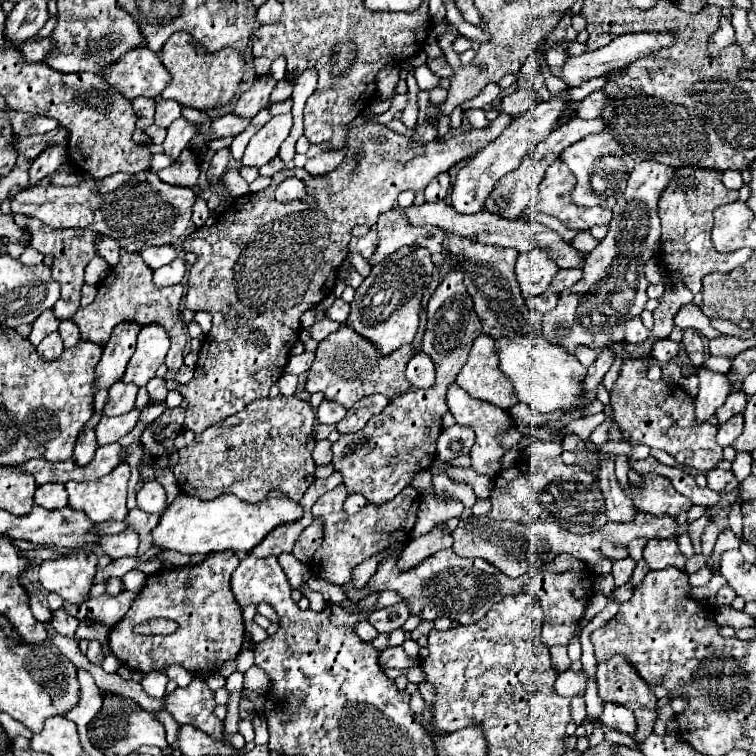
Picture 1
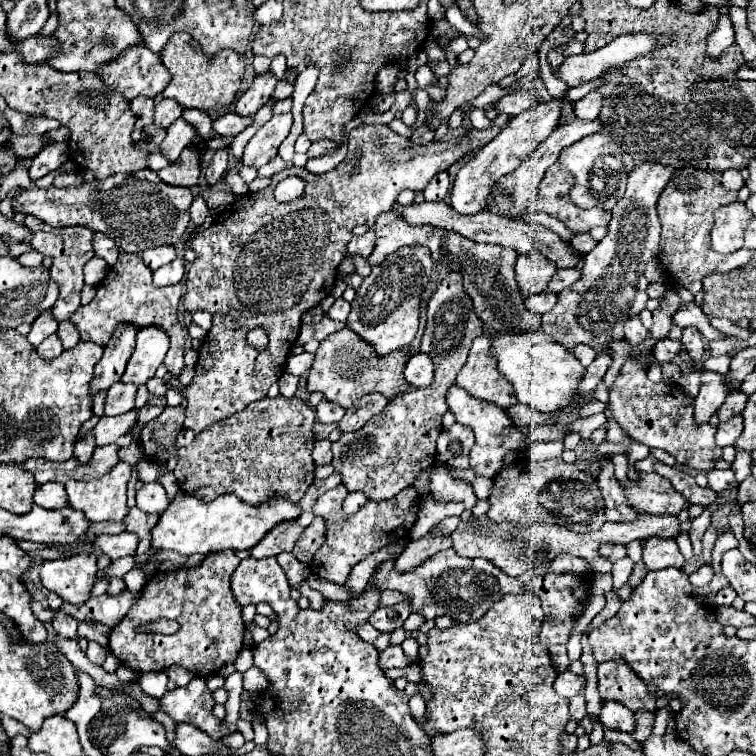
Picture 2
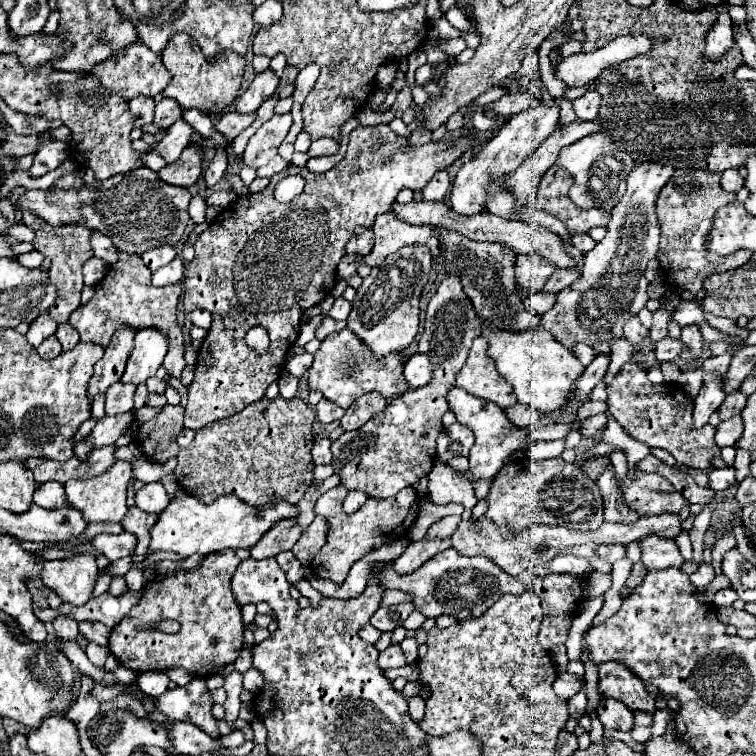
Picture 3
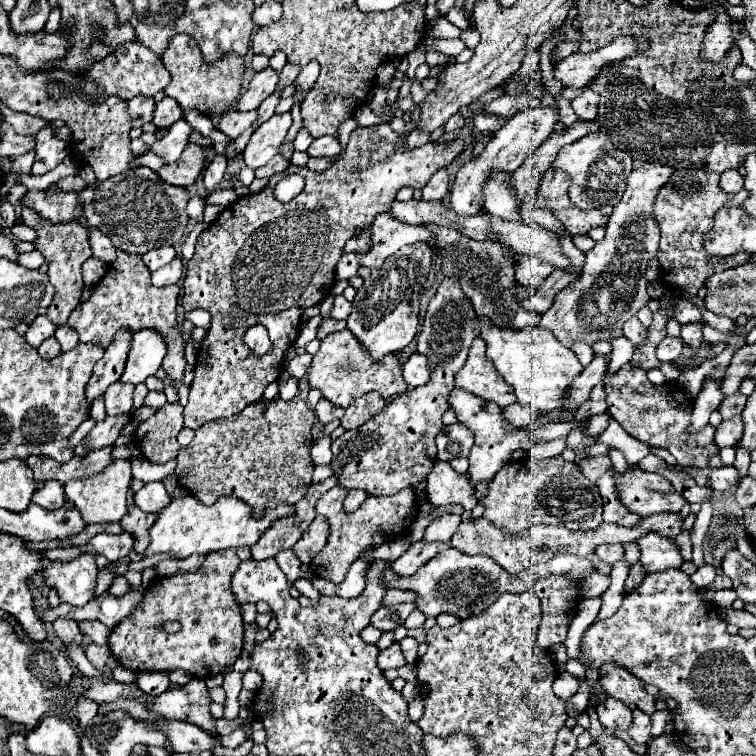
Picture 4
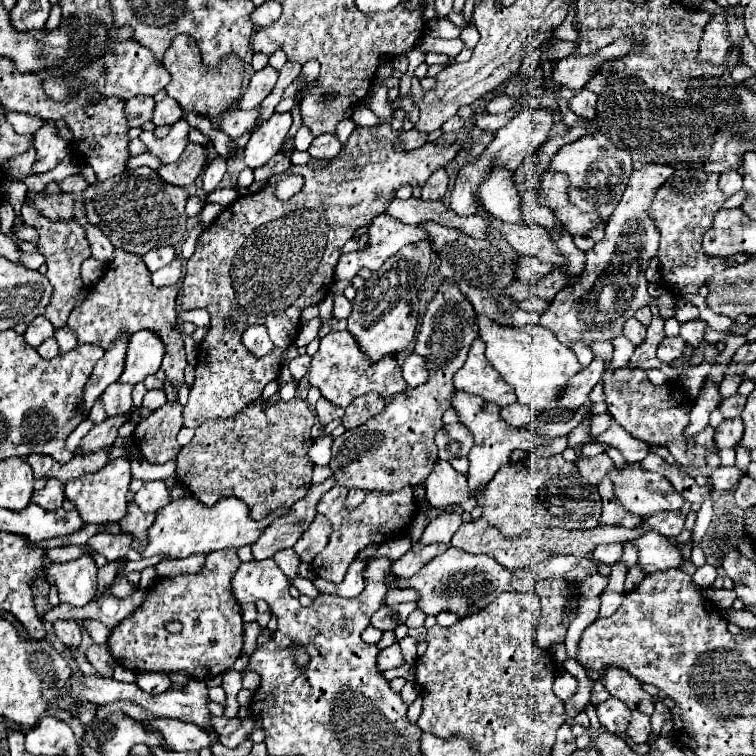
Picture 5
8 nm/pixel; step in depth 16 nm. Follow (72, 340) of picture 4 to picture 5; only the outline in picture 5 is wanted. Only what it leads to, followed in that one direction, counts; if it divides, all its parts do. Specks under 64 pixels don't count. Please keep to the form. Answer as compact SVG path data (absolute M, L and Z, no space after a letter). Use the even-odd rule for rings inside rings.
M64 326L64 328L59 328L55 331L55 339L59 345L59 353L64 354L72 349L74 349L78 344L78 339L76 334Z

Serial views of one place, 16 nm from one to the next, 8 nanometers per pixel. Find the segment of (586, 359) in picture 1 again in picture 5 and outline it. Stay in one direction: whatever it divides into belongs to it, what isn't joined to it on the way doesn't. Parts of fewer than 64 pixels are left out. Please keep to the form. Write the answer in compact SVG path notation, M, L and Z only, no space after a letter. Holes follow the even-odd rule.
M576 342L576 344L572 344L570 348L574 350L574 354L578 356L578 360L580 360L580 364L582 364L582 366L586 366L586 364L590 364L590 362L592 362L592 358L594 358L594 356L592 356L592 350L590 350L586 344Z

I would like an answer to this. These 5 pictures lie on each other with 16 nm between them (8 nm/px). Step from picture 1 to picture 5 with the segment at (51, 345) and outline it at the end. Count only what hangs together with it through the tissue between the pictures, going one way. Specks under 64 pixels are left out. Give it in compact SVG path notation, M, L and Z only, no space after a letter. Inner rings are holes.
M54 338L44 340L44 342L38 346L38 354L40 354L42 358L46 358L46 360L54 358L54 356L58 354L58 344L56 344L56 340L54 340Z

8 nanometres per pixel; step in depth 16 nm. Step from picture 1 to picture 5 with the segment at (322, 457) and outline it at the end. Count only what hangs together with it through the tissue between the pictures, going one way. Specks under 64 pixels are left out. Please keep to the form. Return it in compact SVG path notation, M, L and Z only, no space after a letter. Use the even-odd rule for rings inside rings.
M322 436L322 438L314 440L314 444L310 446L310 452L308 452L310 460L320 466L328 464L330 462L330 446L332 446L332 436Z

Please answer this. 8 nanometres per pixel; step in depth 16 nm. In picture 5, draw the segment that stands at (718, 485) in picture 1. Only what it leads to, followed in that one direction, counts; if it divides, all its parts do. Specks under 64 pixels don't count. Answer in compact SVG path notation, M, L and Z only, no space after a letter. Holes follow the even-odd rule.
M718 466L712 474L710 474L710 480L712 480L712 486L716 490L732 490L740 480L742 480L742 472L740 468L736 466Z

